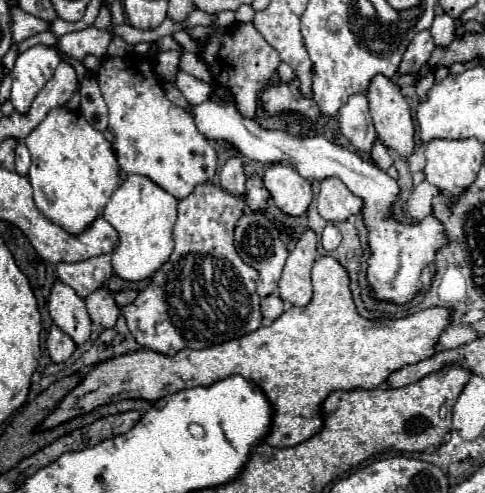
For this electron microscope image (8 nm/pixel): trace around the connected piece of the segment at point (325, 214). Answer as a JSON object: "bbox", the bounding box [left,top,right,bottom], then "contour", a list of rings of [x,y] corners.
{"bbox":[318,178,362,222],"contour":[[[326,178],[320,182],[318,192],[318,212],[324,220],[330,222],[344,222],[350,216],[360,214],[362,202],[356,198],[340,178]]]}

